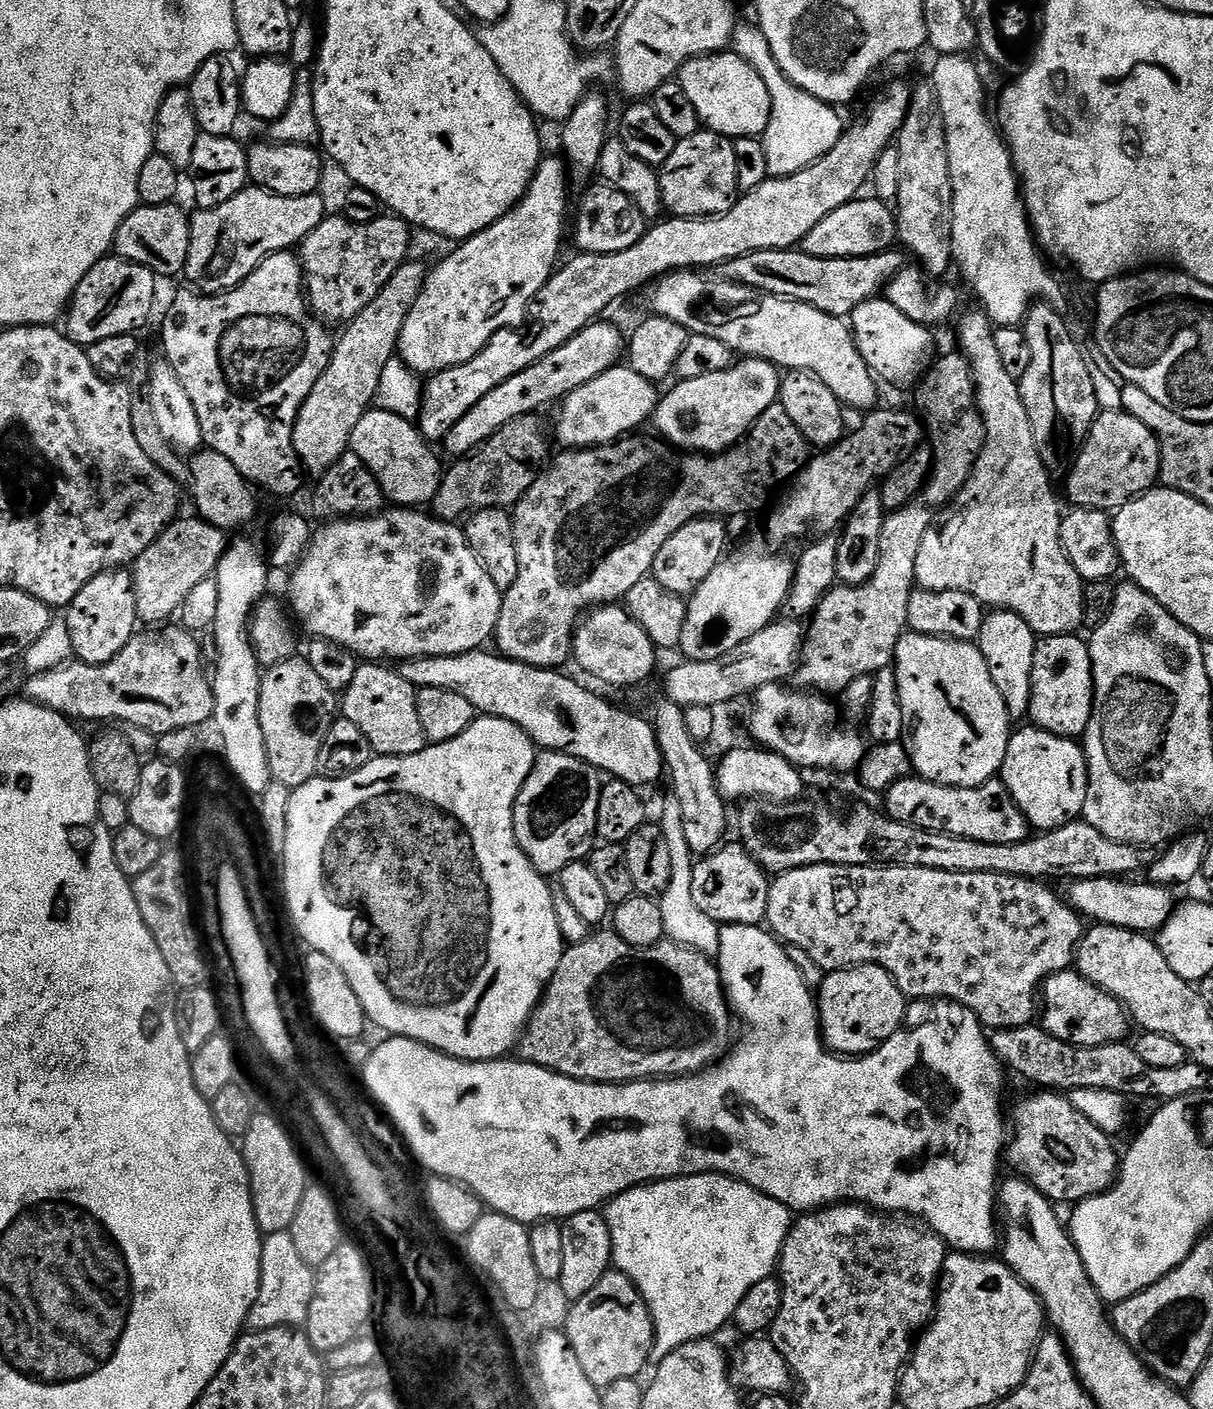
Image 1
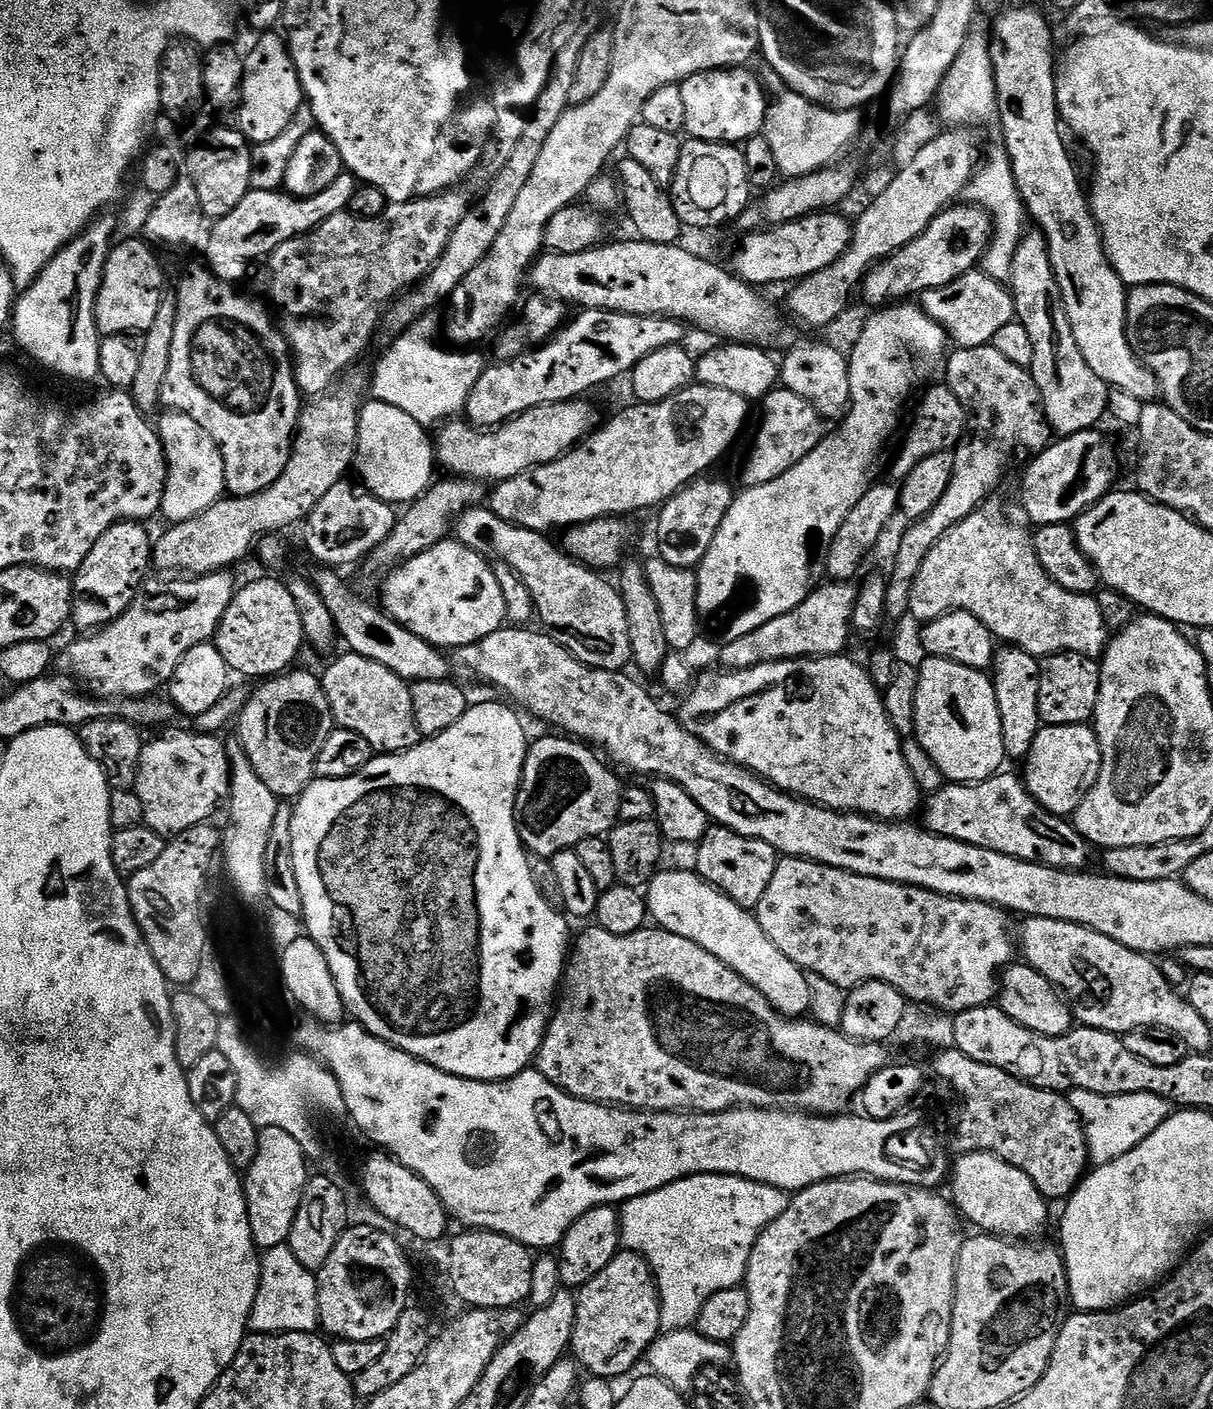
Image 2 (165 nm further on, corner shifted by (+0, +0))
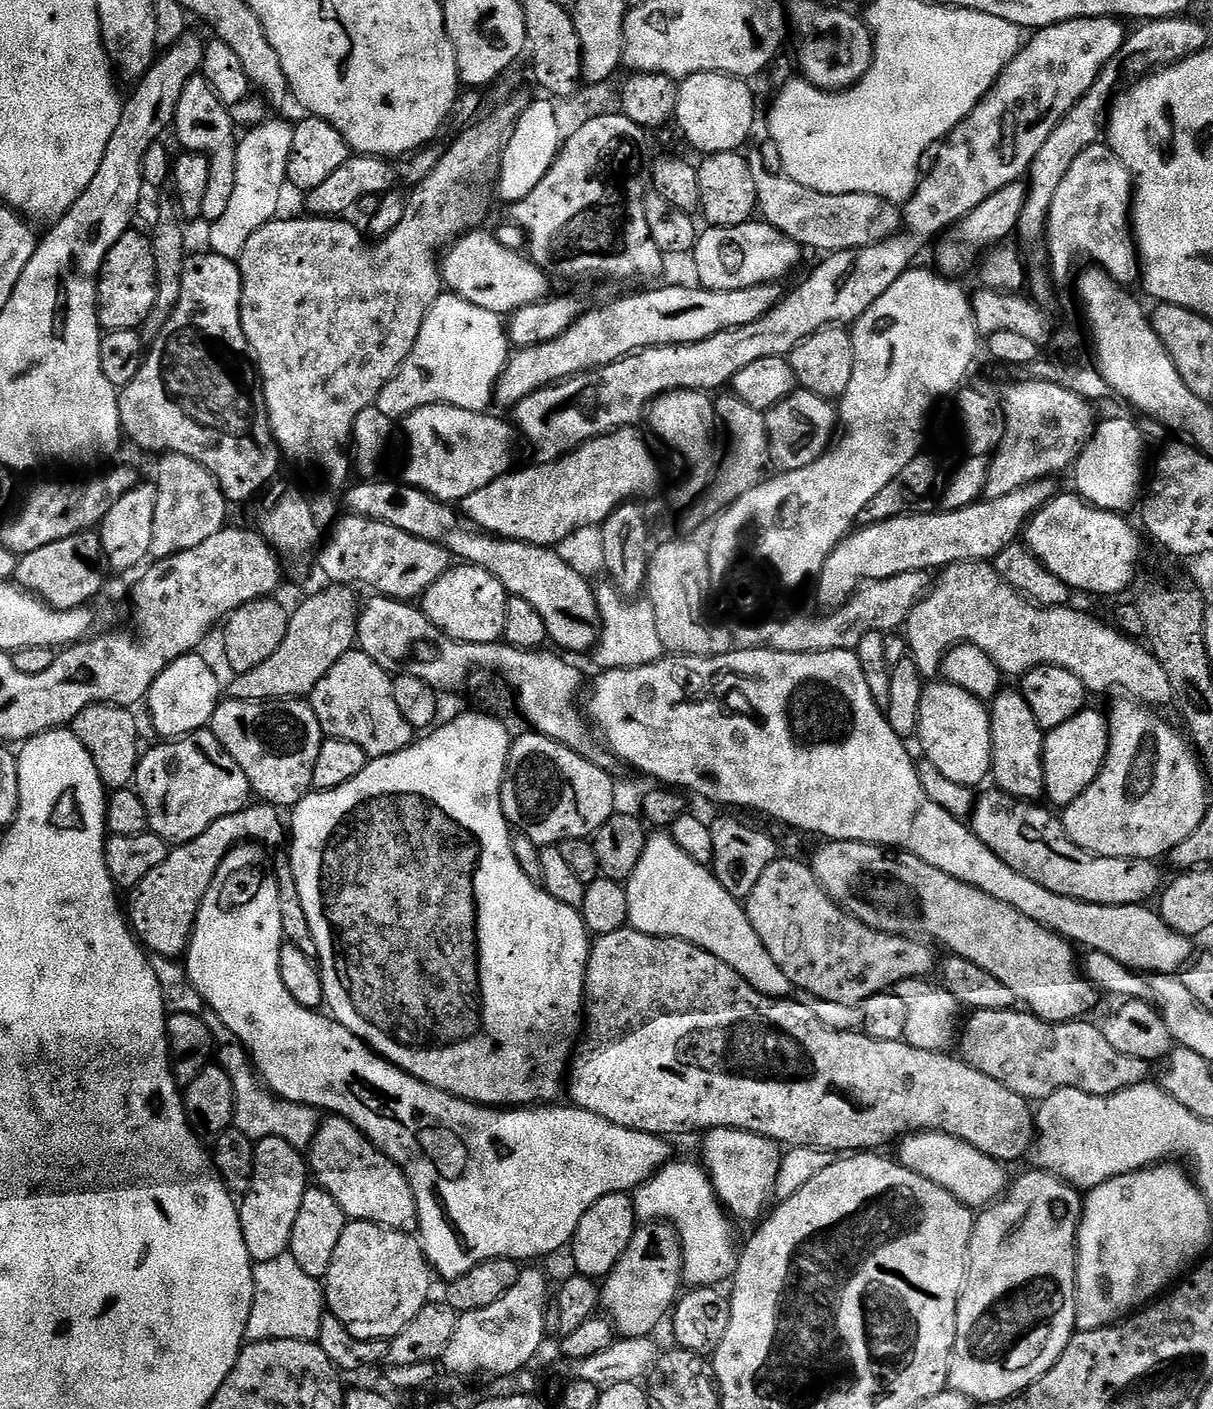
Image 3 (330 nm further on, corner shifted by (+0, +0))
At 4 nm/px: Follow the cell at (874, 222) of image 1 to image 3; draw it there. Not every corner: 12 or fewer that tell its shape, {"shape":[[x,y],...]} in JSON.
{"shape":[[763,222],[705,227],[699,287],[775,284],[801,245]]}

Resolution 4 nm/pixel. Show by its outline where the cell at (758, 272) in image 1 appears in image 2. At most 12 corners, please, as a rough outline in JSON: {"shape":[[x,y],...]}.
{"shape":[[946,208],[862,281],[879,310],[973,271],[992,219]]}

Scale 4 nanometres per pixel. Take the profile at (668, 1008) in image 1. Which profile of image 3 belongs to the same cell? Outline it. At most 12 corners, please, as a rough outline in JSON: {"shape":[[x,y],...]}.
{"shape":[[591,941],[575,1107],[1023,1161],[1033,1105],[705,948]]}

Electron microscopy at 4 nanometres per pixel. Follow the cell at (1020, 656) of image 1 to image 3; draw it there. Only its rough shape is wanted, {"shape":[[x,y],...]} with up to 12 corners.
{"shape":[[1019,690],[990,701],[995,787],[1044,796],[1045,729]]}

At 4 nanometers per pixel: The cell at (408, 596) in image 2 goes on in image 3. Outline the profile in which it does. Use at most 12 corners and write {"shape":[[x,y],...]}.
{"shape":[[449,567],[422,611],[451,640],[495,644],[508,597],[494,574]]}

